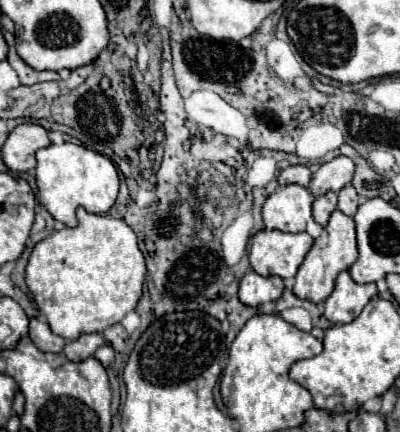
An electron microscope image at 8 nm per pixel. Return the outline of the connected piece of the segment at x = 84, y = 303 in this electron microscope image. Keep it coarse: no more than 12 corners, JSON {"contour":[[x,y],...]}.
{"contour":[[77,209],[25,283],[51,331],[103,333],[135,309],[137,235]]}

